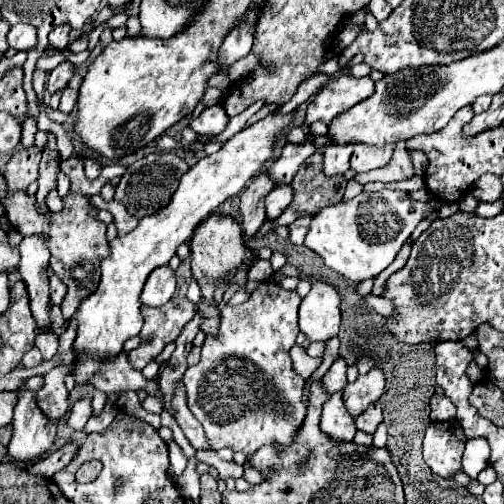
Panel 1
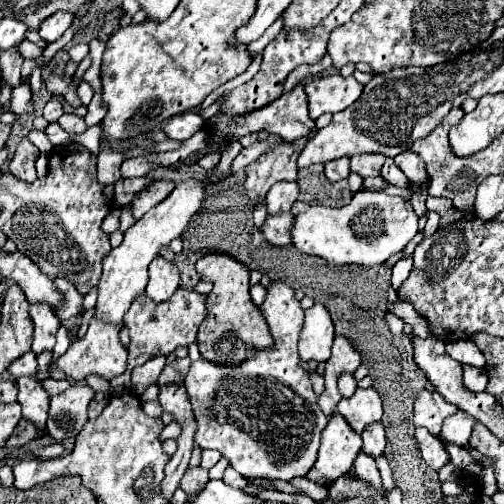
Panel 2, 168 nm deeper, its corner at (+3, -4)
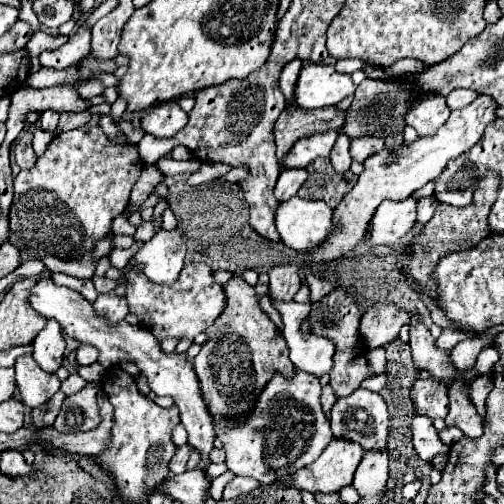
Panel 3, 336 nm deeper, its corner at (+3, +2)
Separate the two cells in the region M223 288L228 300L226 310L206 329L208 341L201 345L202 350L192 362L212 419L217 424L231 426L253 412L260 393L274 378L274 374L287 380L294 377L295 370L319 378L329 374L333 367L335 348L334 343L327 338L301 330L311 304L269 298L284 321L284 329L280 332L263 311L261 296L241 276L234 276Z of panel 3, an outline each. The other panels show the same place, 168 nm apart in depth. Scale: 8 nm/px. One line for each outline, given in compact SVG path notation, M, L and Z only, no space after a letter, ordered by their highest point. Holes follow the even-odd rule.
M234 276L224 286L228 300L225 312L206 329L208 341L192 359L199 388L212 419L231 426L253 412L260 393L279 374L290 380L295 367L289 358L289 347L282 332L261 307L261 296L241 276Z
M269 300L284 321L282 336L287 341L289 358L295 370L319 378L329 374L333 367L334 343L325 337L317 337L301 330L303 321L310 313L311 304L296 303L294 300Z

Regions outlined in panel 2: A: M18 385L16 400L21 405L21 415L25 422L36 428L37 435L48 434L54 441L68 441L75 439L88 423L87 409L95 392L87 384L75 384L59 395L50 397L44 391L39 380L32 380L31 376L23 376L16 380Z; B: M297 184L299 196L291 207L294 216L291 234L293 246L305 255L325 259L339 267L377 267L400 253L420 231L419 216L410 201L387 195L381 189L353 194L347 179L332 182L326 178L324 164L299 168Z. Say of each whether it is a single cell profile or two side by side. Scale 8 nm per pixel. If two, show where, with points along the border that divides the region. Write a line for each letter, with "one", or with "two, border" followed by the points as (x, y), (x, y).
A: two, border (50, 397), (44, 427), (47, 433)
B: two, border (353, 194), (346, 204), (339, 207), (313, 205), (294, 216)

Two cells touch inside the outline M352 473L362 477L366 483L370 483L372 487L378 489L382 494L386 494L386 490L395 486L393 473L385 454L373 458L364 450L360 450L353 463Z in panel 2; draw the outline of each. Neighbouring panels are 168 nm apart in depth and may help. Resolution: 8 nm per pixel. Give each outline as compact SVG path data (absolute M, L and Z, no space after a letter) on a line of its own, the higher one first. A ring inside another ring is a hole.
M360 450L360 452L358 452L357 458L353 463L352 473L362 477L366 483L370 483L370 485L378 489L380 493L386 494L386 490L384 490L384 486L382 485L381 476L378 471L375 458L373 458L372 455L364 452L364 450Z
M382 454L379 457L375 458L375 461L381 476L384 490L389 490L394 488L395 483L393 480L393 473L388 460L386 460L385 454Z

